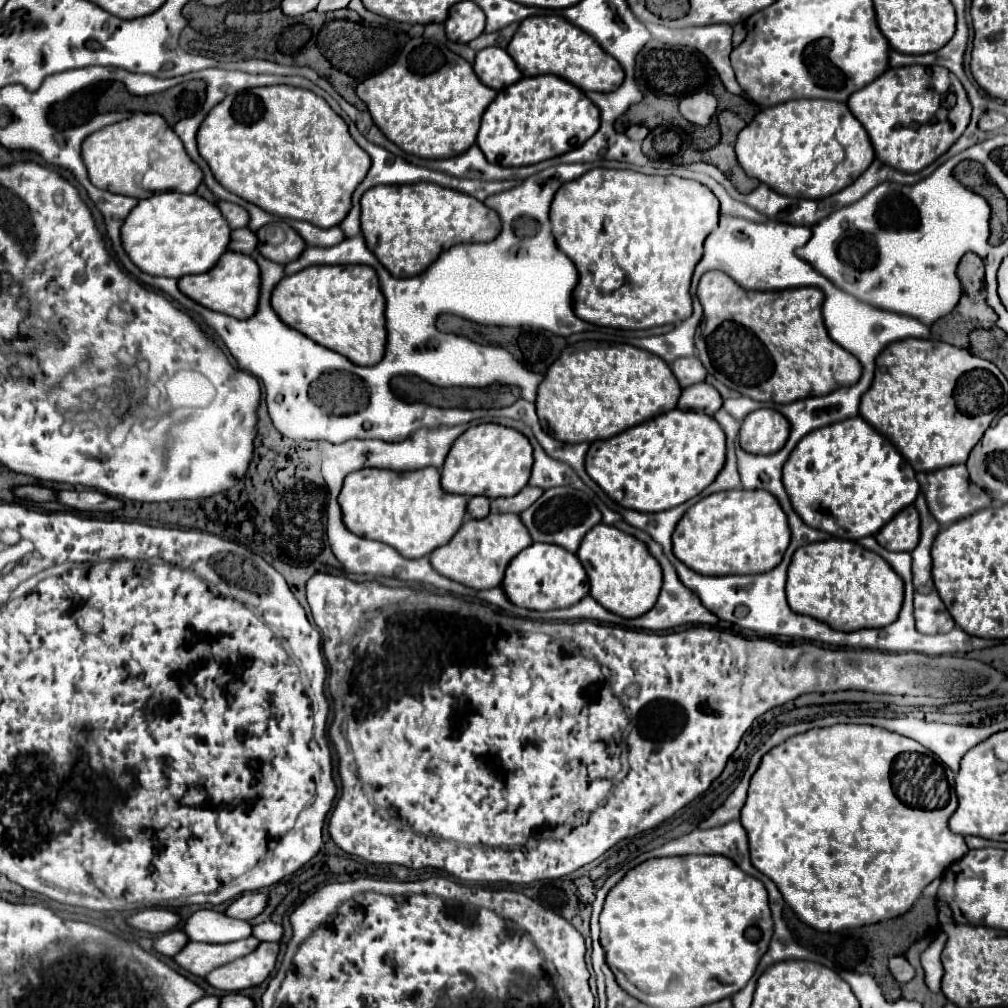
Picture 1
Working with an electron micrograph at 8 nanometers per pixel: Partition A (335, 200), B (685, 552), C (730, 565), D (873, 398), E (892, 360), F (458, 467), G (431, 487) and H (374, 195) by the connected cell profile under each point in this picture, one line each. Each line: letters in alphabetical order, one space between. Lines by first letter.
A
B C
D E
F
G
H

